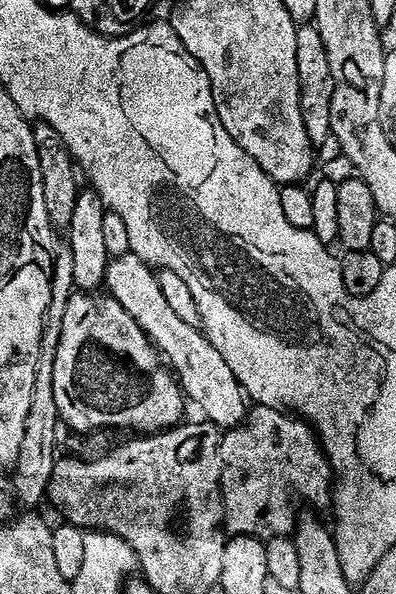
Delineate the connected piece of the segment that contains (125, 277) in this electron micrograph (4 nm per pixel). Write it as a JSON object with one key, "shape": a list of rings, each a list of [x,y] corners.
{"shape":[[[128,255],[111,259],[106,267],[105,291],[113,296],[128,314],[146,332],[151,344],[164,357],[165,363],[172,369],[185,399],[203,412],[209,423],[217,424],[219,429],[237,430],[248,420],[248,397],[243,392],[236,374],[228,370],[228,362],[224,362],[220,350],[212,346],[212,342],[199,327],[183,322],[168,306],[164,294],[160,294],[160,282],[155,269],[144,263],[139,256]]]}

